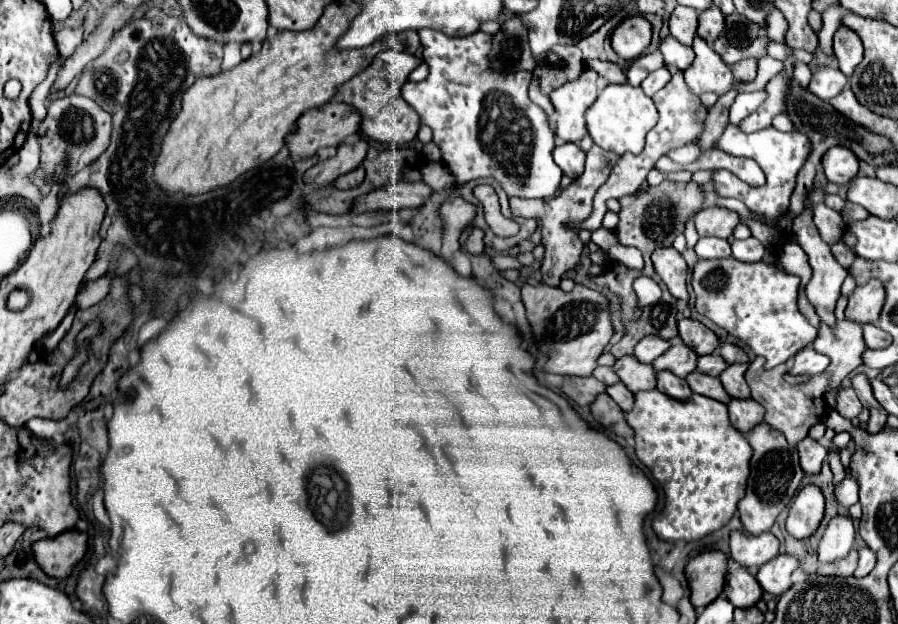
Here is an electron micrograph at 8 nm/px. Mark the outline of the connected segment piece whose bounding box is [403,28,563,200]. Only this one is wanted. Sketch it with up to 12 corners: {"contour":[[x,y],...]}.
{"contour":[[423,28],[403,98],[463,186],[551,198],[563,172],[531,72],[493,36]]}

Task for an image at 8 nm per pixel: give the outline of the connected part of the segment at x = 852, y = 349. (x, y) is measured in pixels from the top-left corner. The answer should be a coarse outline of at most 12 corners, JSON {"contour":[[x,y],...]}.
{"contour":[[821,324],[813,348],[831,360],[831,392],[863,364],[861,324]]}

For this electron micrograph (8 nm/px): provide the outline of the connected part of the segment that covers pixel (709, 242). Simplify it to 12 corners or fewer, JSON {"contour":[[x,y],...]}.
{"contour":[[699,238],[699,258],[729,258],[731,244],[723,238]]}

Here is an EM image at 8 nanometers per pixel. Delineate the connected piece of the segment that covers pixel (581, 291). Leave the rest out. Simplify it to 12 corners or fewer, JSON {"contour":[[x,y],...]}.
{"contour":[[523,284],[545,372],[591,376],[613,336],[609,300]]}

